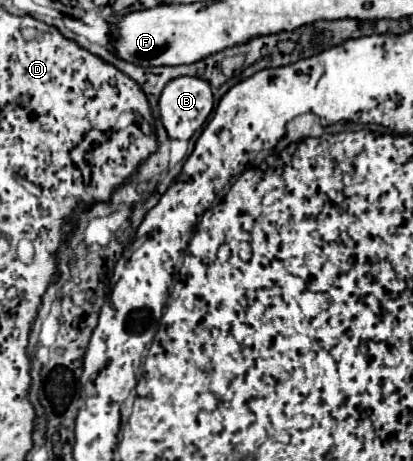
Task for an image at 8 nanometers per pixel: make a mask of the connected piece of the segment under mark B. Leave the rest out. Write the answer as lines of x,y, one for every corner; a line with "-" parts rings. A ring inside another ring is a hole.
178,77
166,83
158,99
158,107
160,107
160,119
168,131
168,137
188,141
208,119
212,105
214,105
214,97
212,97
212,87
208,81
202,81
198,77

